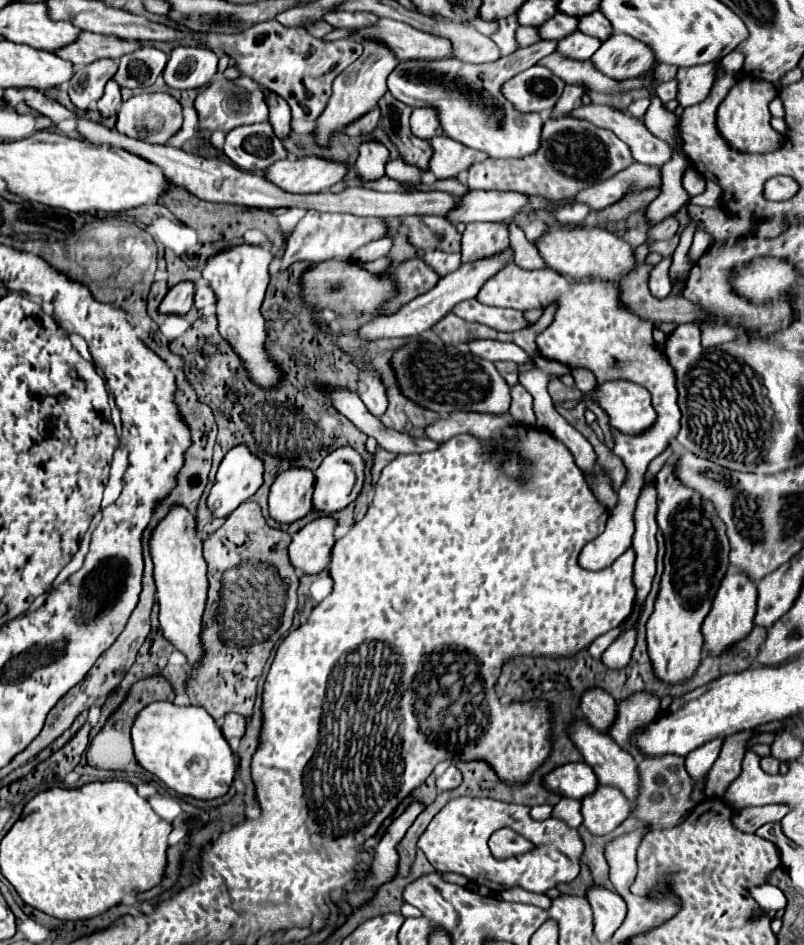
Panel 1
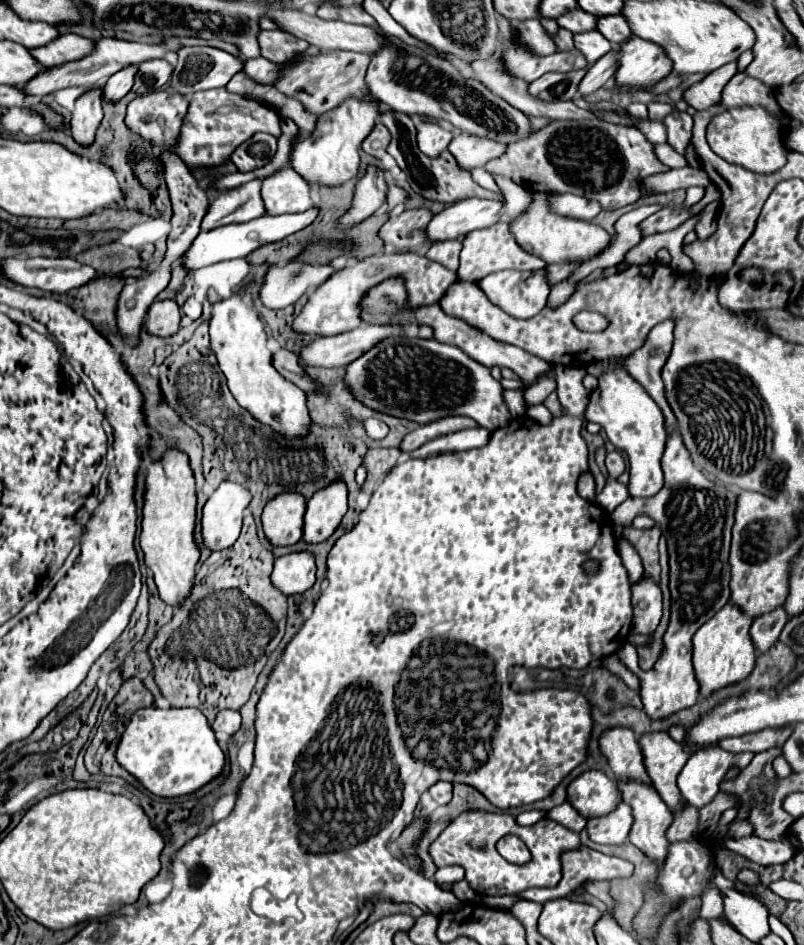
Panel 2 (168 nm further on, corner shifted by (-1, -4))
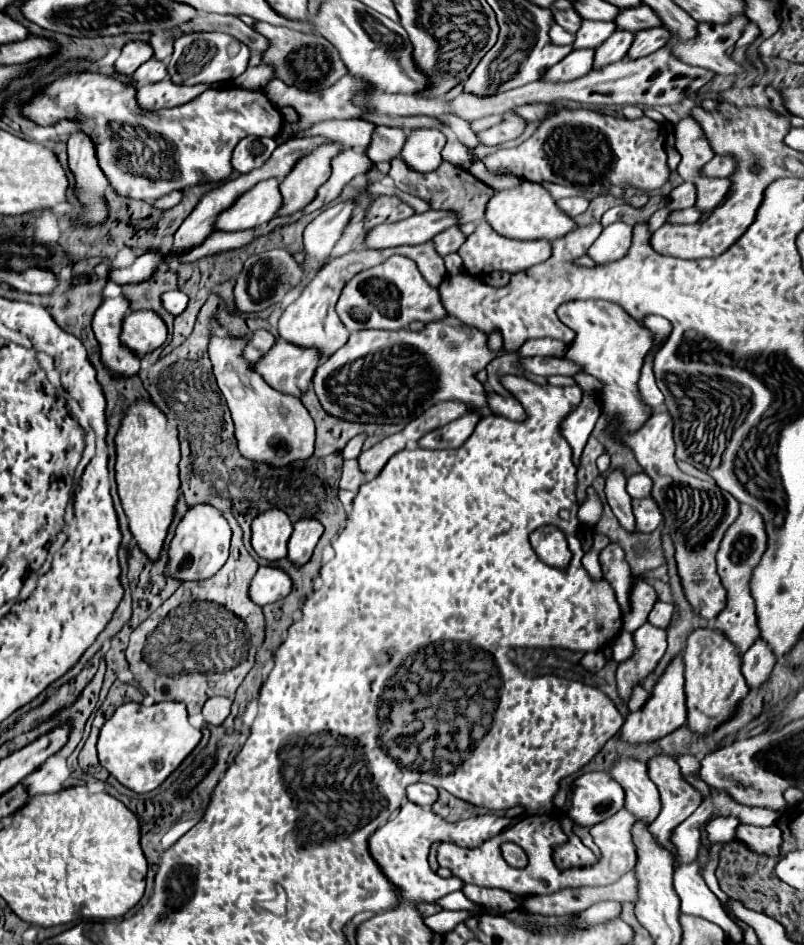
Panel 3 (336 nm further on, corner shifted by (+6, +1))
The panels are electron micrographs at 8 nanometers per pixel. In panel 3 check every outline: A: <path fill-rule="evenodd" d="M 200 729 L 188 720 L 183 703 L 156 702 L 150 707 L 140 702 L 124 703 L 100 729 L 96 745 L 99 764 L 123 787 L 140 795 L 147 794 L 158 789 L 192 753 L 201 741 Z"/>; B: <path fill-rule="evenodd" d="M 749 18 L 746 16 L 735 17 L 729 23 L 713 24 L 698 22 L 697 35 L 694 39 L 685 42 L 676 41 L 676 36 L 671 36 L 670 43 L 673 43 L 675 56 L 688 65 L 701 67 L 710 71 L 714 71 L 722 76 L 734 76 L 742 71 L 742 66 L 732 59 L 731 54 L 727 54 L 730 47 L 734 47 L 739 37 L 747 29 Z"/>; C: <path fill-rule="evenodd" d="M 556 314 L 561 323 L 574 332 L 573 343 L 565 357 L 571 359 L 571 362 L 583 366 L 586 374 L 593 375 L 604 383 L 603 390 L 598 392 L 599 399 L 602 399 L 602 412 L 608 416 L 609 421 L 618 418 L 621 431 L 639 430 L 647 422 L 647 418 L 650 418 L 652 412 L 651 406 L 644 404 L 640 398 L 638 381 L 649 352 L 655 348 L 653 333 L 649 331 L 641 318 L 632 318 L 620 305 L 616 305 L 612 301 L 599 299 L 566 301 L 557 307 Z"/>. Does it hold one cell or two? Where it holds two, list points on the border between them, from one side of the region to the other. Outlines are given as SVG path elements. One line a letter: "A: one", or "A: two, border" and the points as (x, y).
A: one
B: one
C: one

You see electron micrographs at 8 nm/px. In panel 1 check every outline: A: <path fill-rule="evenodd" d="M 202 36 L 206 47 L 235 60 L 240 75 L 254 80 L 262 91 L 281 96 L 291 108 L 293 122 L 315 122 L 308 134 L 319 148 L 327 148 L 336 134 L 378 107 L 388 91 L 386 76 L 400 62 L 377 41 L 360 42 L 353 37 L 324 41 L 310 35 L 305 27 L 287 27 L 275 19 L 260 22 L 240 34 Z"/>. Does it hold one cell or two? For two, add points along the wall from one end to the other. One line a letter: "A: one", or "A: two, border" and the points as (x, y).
A: two, border (361, 42), (362, 53), (332, 82), (327, 103), (315, 122)

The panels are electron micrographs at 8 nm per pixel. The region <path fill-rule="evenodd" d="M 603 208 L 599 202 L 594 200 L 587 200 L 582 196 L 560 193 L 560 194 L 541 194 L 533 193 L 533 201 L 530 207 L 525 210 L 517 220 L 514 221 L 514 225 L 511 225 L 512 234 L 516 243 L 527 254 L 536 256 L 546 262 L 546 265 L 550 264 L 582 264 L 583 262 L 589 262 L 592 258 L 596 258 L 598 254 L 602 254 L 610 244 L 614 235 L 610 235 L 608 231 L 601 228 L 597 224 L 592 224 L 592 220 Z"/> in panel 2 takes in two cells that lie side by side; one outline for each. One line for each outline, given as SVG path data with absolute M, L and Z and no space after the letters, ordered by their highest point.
M533 193L533 201L530 207L514 221L514 225L511 225L516 243L527 254L542 259L546 262L546 265L582 264L596 258L598 254L602 254L612 244L614 235L610 235L601 226L592 224L592 221L560 216L550 211L547 204L546 194Z
M569 193L547 194L547 201L550 211L585 221L592 221L603 210L599 202Z

